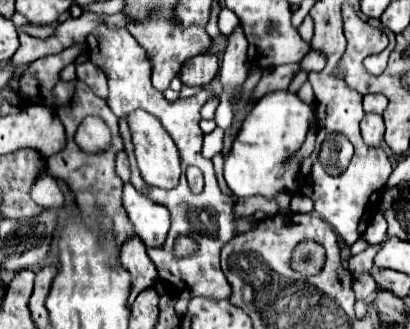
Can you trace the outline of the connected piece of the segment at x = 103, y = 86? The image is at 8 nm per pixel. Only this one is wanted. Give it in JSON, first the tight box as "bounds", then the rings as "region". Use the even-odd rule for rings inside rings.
{"bounds":[75,63,109,101],"region":[[[79,63],[75,65],[77,67],[77,79],[85,81],[101,99],[107,101],[107,95],[109,95],[109,87],[107,87],[107,79],[105,79],[105,73],[95,67],[93,63]]]}

